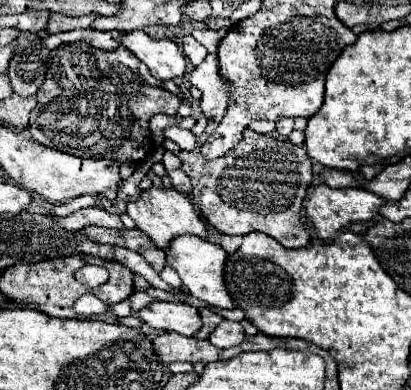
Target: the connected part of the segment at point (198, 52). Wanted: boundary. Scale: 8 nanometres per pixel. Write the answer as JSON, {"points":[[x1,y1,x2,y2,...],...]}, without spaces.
{"points":[[184,36,184,40,182,40,182,50,184,50,184,54,188,56,188,60,190,60,194,66,202,64,204,58,208,56,206,48,204,48,202,44,198,44,192,36]]}

